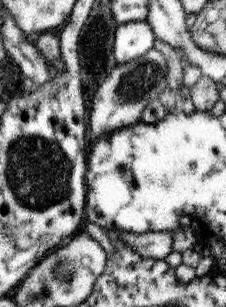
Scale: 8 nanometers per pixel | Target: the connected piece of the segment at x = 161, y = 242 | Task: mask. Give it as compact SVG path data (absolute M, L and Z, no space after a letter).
M173 231L145 232L142 234L124 233L119 234L119 239L131 249L134 249L144 258L162 260L171 252Z

